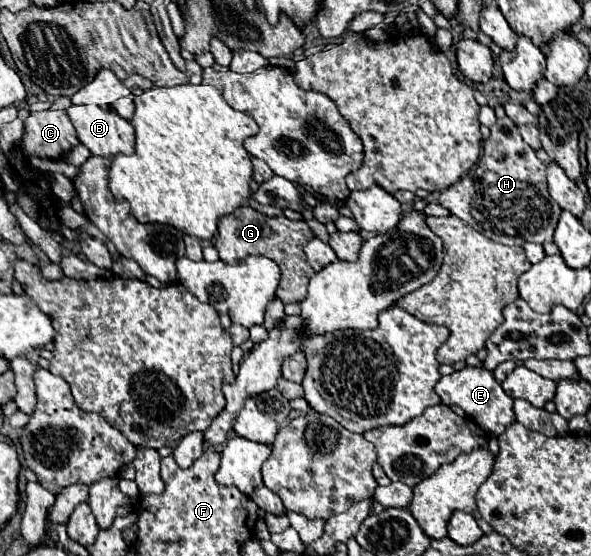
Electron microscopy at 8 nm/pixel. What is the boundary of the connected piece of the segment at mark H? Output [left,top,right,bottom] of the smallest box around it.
[439,116,561,246]

